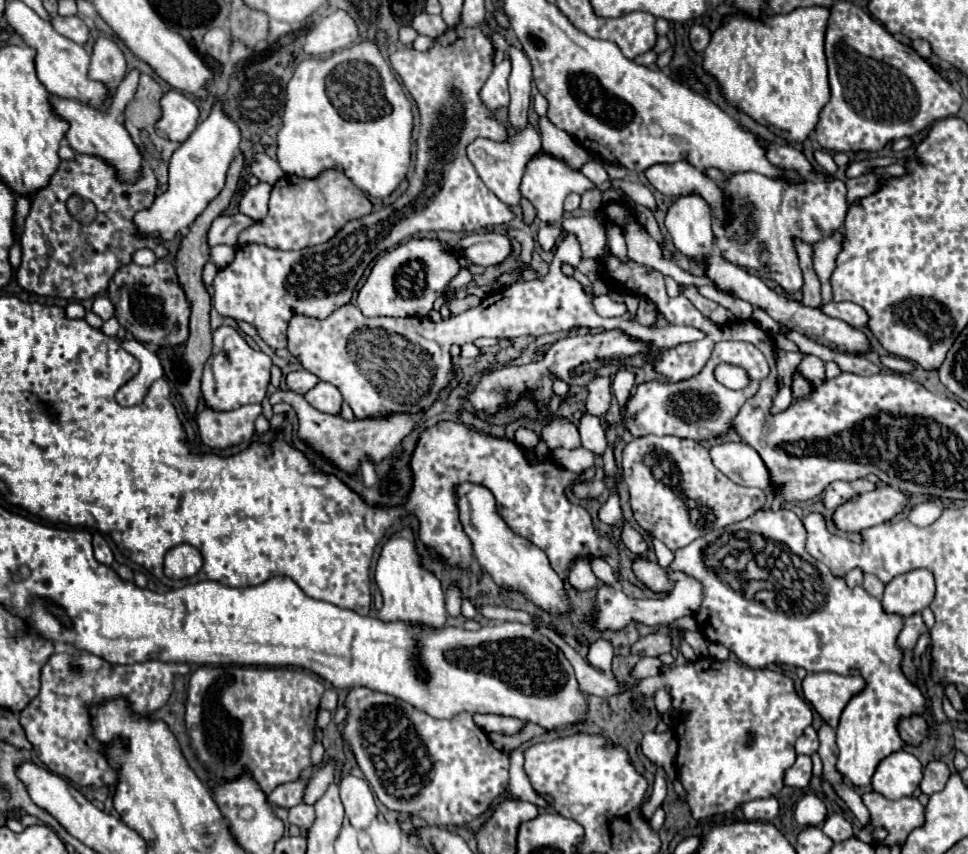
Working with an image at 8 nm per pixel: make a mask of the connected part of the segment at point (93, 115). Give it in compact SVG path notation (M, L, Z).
M132 69L126 73L124 81L120 83L120 89L116 91L114 97L114 105L106 111L106 113L98 113L74 99L60 99L60 97L50 97L54 111L70 123L70 129L66 133L66 139L70 143L70 147L76 153L92 153L94 157L100 157L102 161L108 161L108 165L112 165L116 169L116 177L120 177L120 181L136 181L136 177L140 177L140 169L144 167L142 157L140 157L140 149L136 149L136 143L132 141L132 137L128 137L128 131L124 129L124 125L118 121L118 115L122 115L124 105L134 97L136 93L136 85L138 85L138 77L140 71Z

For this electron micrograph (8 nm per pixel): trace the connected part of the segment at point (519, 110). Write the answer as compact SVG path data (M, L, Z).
M492 33L492 45L510 55L512 73L510 73L510 105L508 105L508 123L516 133L524 131L528 125L526 111L530 105L530 85L532 85L532 67L524 51L510 47L504 39L504 33Z

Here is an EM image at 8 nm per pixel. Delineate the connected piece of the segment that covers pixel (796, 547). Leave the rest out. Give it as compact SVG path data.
M760 509L756 511L752 517L736 523L736 525L728 525L724 529L716 529L712 533L706 533L704 537L698 537L696 541L692 541L690 545L674 551L674 563L672 563L672 569L676 571L684 571L692 577L696 577L698 581L702 581L704 585L704 601L702 601L702 607L698 609L698 613L694 615L698 625L700 625L700 633L708 639L708 641L714 641L714 643L722 643L724 647L728 647L744 665L748 667L766 667L766 665L772 665L772 663L782 663L782 665L790 665L790 667L804 667L808 673L814 673L814 671L832 671L832 673L840 673L842 671L848 675L848 673L858 673L866 685L860 693L856 693L848 705L844 707L842 711L842 721L840 725L836 727L836 745L838 745L838 763L836 763L836 769L846 777L850 779L856 787L866 787L870 785L872 781L872 775L878 767L878 763L888 757L890 753L896 753L900 749L904 749L904 741L898 733L898 725L902 719L908 719L912 715L924 715L926 713L926 699L924 695L920 693L920 689L902 673L902 649L898 645L898 635L902 631L902 625L904 625L904 617L896 615L896 613L884 613L884 607L880 603L880 599L872 597L866 589L862 587L854 587L850 589L842 577L836 577L832 575L832 571L818 559L814 559L810 553L806 553L804 549L804 543L806 543L806 529L804 529L804 523L798 515L794 515L792 511L788 509L778 509L778 511L770 511L770 509Z

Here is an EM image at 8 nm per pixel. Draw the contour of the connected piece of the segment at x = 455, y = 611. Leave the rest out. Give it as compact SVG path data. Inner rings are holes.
M450 587L446 591L446 611L450 617L460 615L460 591L456 587Z

